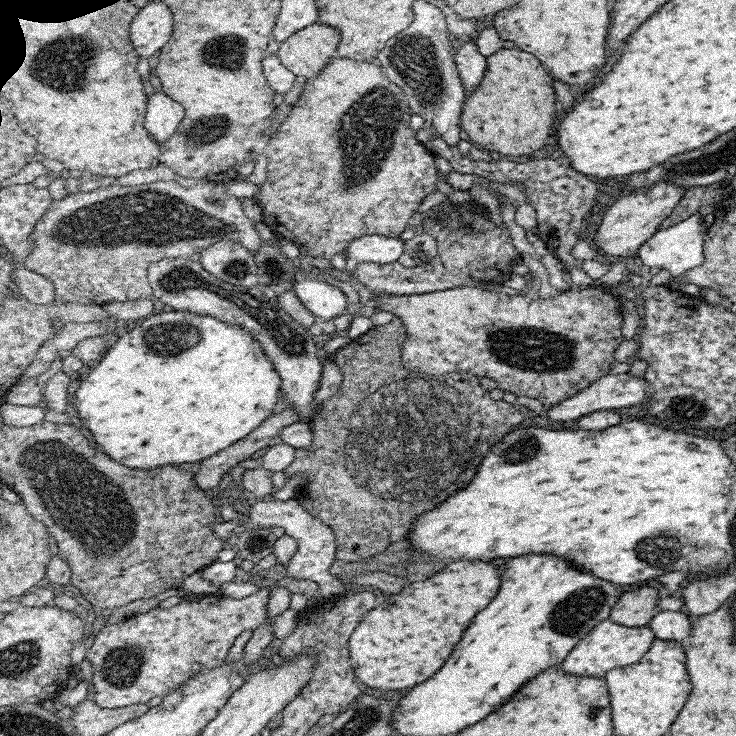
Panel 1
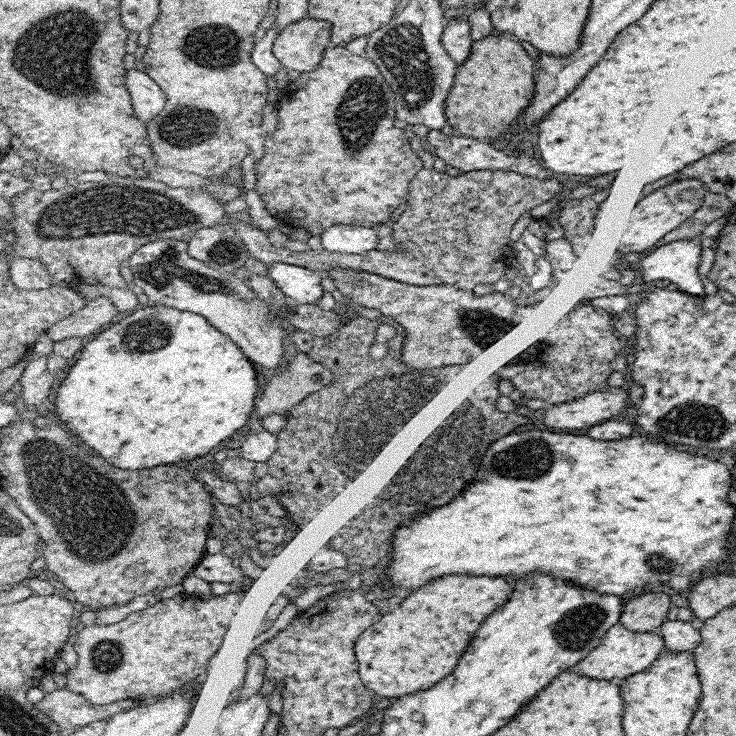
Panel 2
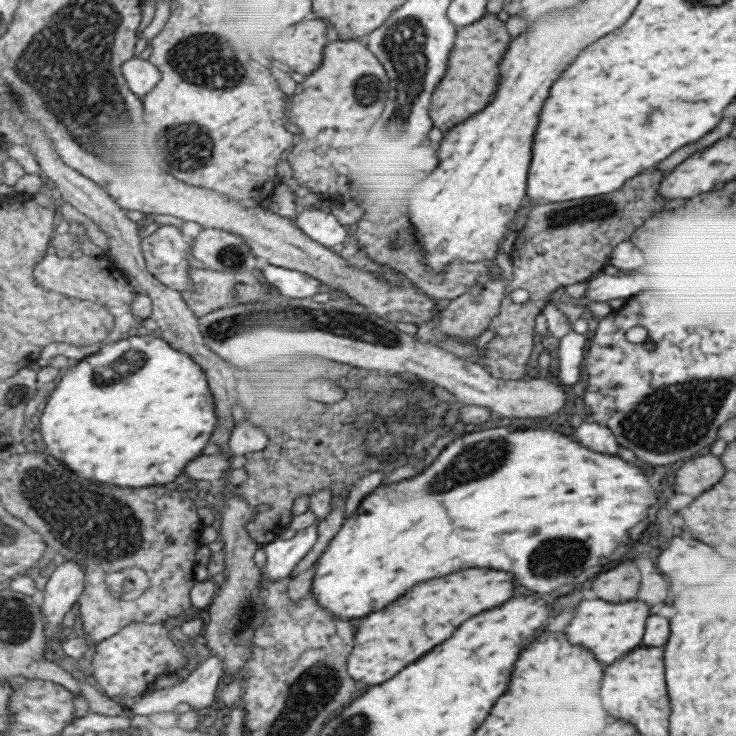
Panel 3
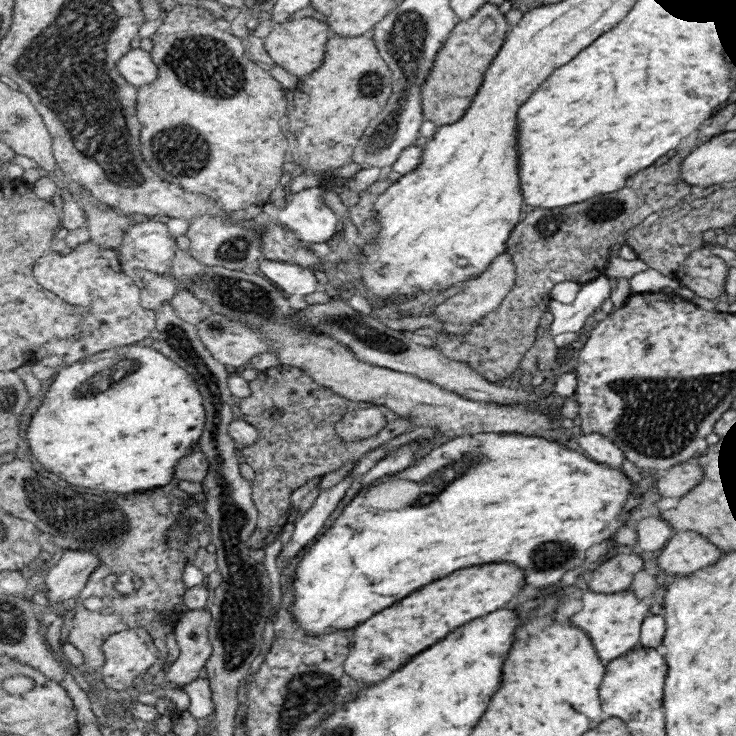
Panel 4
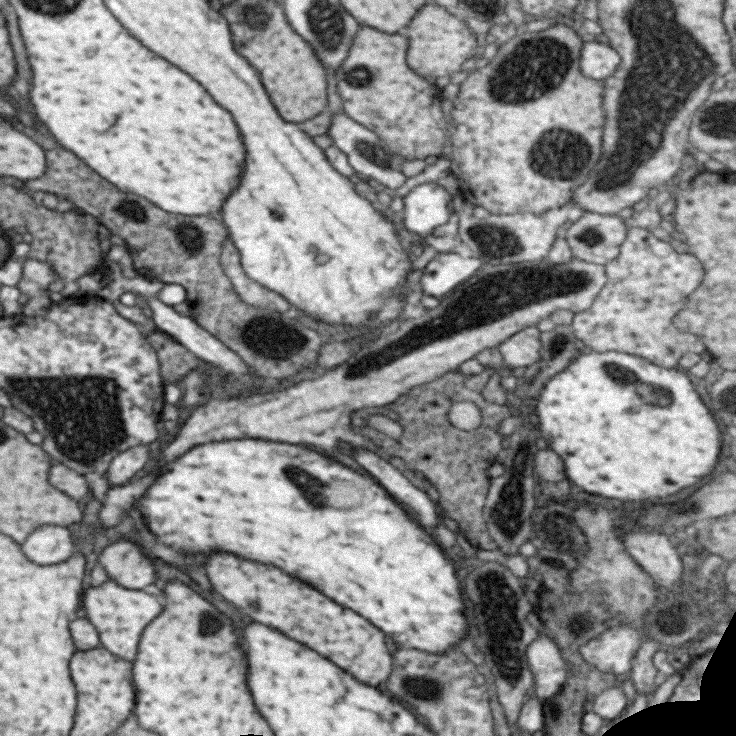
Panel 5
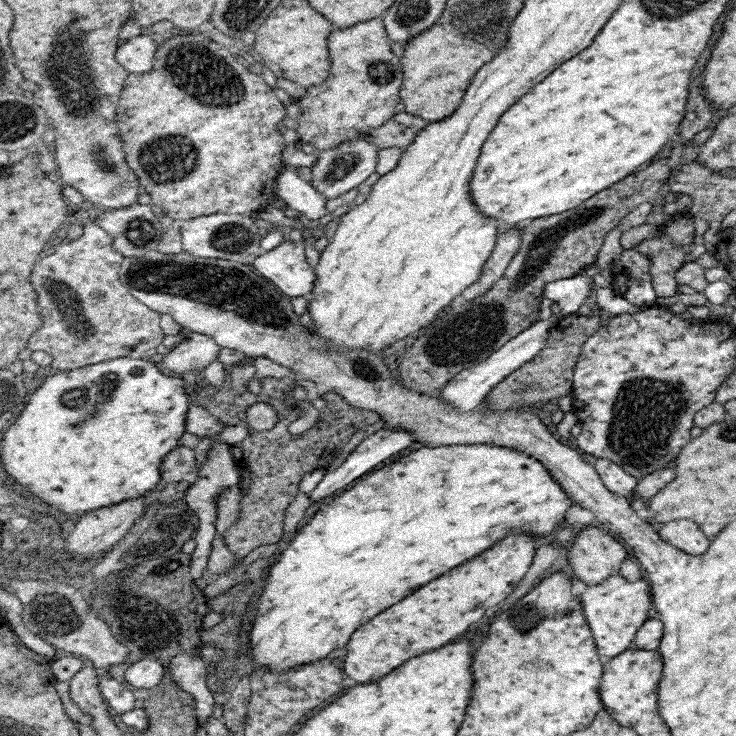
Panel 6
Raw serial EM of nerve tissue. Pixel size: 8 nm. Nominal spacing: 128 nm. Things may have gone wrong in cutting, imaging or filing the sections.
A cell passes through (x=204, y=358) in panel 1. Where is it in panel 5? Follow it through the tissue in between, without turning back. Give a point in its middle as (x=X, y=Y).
(x=627, y=430)

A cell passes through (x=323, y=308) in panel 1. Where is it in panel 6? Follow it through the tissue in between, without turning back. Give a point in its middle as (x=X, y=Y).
(x=286, y=266)

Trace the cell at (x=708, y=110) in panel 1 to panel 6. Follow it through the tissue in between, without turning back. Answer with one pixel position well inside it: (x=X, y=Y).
(x=597, y=120)

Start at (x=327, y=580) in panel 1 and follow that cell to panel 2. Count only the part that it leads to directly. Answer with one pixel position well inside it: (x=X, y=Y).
(x=323, y=559)

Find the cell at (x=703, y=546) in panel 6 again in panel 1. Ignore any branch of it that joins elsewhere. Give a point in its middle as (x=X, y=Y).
(x=702, y=597)

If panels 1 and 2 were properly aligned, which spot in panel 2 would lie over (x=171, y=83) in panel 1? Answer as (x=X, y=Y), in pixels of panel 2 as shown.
(x=160, y=74)

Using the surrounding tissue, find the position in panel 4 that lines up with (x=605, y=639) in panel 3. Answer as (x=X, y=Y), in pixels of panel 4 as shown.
(x=605, y=639)

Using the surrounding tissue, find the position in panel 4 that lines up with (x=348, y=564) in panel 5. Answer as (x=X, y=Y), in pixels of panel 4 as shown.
(x=387, y=564)

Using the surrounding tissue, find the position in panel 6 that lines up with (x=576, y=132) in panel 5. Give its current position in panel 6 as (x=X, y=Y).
(x=159, y=132)

